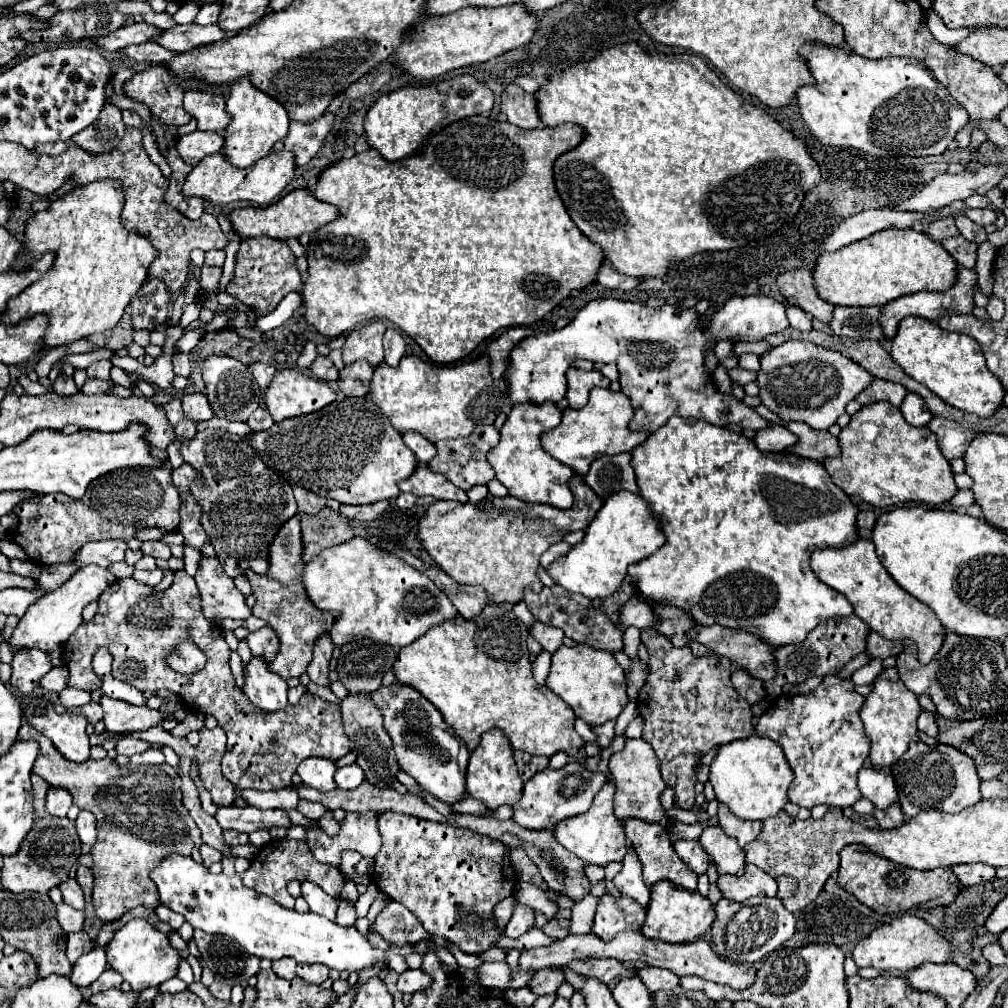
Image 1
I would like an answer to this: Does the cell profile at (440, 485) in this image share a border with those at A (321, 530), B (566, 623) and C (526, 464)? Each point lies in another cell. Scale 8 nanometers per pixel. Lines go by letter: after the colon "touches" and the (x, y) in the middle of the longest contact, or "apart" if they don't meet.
A: apart
B: apart
C: apart

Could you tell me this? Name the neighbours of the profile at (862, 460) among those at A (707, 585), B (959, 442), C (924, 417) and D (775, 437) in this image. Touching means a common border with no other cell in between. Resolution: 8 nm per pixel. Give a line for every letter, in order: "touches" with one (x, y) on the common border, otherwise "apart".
A: touches (835, 483)
B: touches (937, 443)
C: touches (907, 421)
D: apart

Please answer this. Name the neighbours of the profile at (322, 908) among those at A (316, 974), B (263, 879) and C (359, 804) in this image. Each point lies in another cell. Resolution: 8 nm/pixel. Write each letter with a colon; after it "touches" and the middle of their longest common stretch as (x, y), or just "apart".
A: apart
B: touches (320, 888)
C: apart

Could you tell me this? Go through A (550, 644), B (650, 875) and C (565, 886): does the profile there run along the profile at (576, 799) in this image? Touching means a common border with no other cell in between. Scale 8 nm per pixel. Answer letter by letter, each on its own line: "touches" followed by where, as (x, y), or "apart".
A: apart
B: apart
C: touches (530, 828)

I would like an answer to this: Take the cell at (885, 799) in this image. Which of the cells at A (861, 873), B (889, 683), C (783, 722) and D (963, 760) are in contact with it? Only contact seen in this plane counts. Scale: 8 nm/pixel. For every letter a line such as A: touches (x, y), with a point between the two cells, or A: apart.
A: apart
B: touches (877, 767)
C: touches (857, 781)
D: touches (895, 784)

